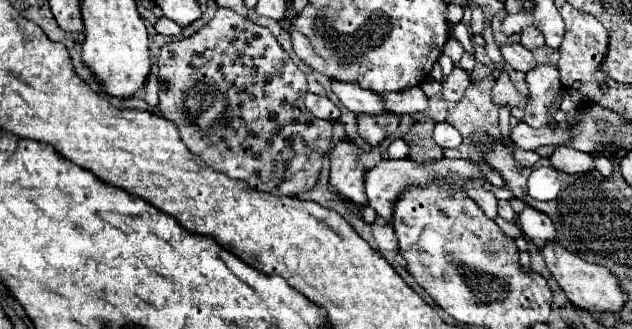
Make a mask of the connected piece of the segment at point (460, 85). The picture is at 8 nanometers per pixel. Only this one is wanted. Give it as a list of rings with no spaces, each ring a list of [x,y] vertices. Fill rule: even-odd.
[[[454,67],[454,71],[444,79],[442,83],[442,97],[446,101],[460,101],[464,91],[472,85],[472,79],[470,79],[470,73],[464,71],[462,67]]]

